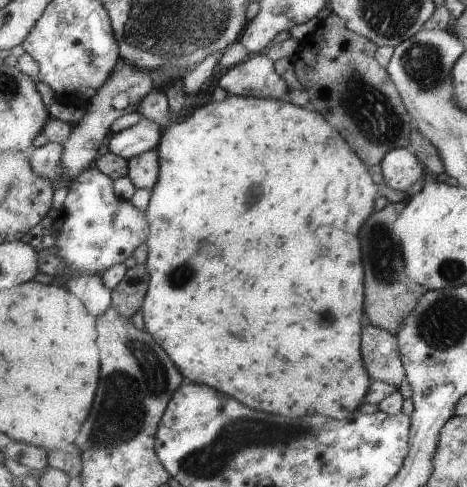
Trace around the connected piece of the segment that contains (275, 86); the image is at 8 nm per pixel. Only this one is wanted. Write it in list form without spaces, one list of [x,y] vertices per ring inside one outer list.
[[[257,54],[241,64],[230,67],[218,84],[228,95],[284,100],[290,86],[276,69],[276,61]]]

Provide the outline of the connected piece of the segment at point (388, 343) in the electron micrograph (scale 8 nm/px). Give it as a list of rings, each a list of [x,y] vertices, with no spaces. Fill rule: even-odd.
[[[367,322],[362,340],[364,362],[372,380],[399,388],[408,376],[396,334]]]

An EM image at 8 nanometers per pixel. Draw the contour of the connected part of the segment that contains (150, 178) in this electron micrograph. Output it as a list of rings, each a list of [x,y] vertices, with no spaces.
[[[159,147],[143,152],[128,160],[130,162],[130,172],[133,184],[137,188],[152,190],[160,177],[160,152]]]

